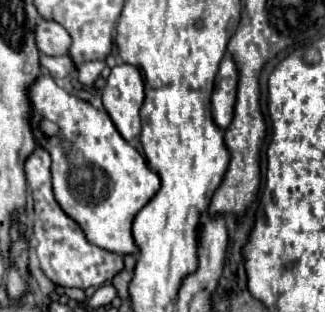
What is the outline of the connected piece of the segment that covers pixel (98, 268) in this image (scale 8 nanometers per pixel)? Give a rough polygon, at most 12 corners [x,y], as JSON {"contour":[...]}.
{"contour":[[51,158],[25,164],[33,246],[59,286],[101,286],[123,256],[91,246],[59,208]]}

